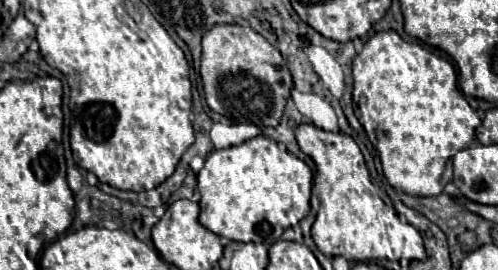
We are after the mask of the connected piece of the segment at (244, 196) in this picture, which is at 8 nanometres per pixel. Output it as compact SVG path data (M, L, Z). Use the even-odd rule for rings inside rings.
M255 136L251 140L245 140L239 146L213 150L205 160L205 166L197 174L197 188L201 194L199 222L217 236L237 240L237 242L261 242L271 246L281 238L285 228L295 226L307 216L311 180L313 174L309 166L297 156L293 156L291 152L281 150L277 142L269 140L267 136Z

